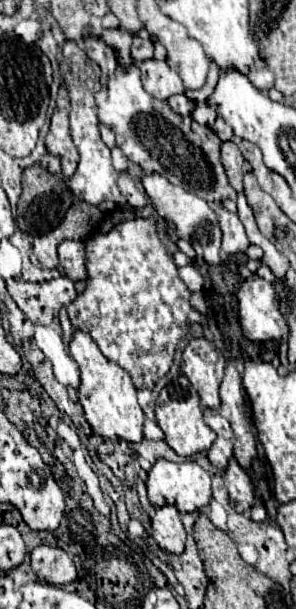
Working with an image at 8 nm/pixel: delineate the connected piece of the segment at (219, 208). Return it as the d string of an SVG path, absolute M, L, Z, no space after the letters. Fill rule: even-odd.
M214 204L214 210L218 214L218 220L220 220L220 228L222 228L222 250L226 254L236 254L236 252L244 252L250 242L246 238L246 232L244 232L244 226L238 218L238 214L232 214L228 212L222 204Z

